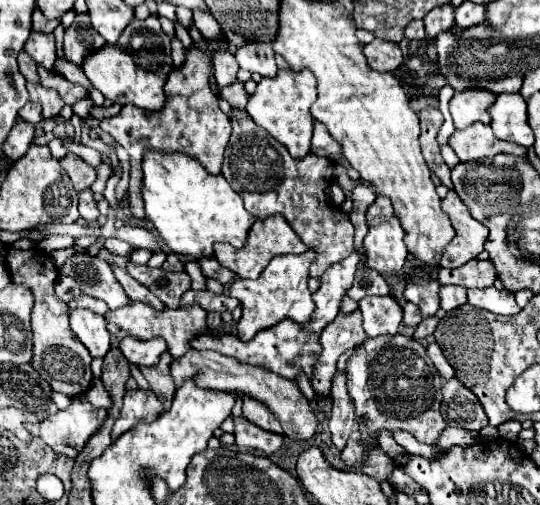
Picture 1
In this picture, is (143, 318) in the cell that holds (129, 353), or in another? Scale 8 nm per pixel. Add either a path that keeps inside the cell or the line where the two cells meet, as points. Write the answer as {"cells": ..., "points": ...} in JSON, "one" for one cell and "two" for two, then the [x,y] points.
{"cells":"two","points":[[124,335],[136,337],[136,339],[139,340],[164,338],[165,342],[167,343],[167,350]]}

